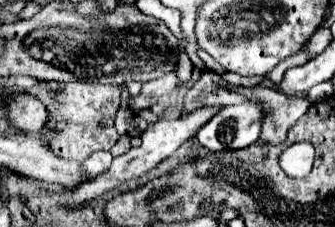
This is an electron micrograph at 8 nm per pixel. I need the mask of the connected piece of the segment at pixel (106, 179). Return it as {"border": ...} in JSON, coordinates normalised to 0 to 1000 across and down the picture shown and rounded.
{"border":[[[609,463],[609,471],[597,471],[597,480],[579,480],[573,498],[555,498],[555,507],[531,515],[531,524],[513,524],[513,533],[490,524],[490,533],[448,542],[442,568],[424,586],[424,639],[418,639],[418,648],[394,648],[376,683],[346,692],[346,700],[334,709],[334,736],[328,736],[322,762],[293,771],[293,780],[281,780],[275,797],[239,815],[239,824],[215,850],[209,894],[215,894],[215,903],[251,903],[263,877],[299,868],[299,859],[310,859],[310,850],[322,850],[322,841],[352,833],[352,824],[358,824],[364,806],[376,806],[376,797],[400,797],[400,789],[424,780],[424,771],[442,762],[460,727],[472,727],[478,709],[490,709],[496,692],[507,692],[537,639],[549,639],[561,612],[573,612],[573,604],[609,559],[609,542],[621,542],[621,524],[633,524],[633,507],[657,498],[663,480],[669,480],[669,463]]]}

